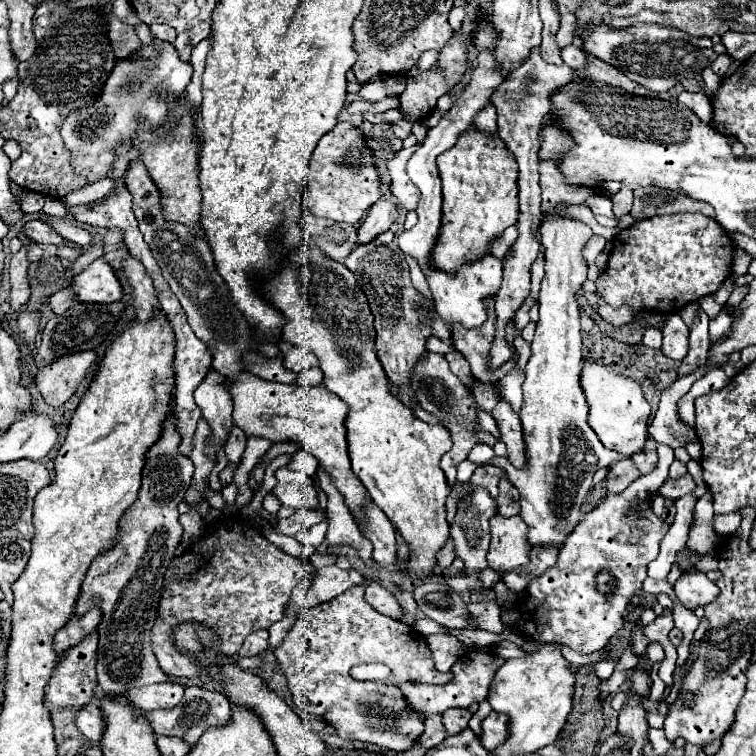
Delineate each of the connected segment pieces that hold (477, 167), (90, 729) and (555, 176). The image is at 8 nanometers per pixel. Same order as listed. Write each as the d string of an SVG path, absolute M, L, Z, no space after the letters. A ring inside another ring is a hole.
M472 129L460 135L458 143L438 155L438 171L442 179L442 225L436 245L430 253L432 267L454 275L462 265L474 263L490 255L490 245L506 227L518 221L518 169L502 139L488 139Z
M94 699L94 703L90 703L90 707L82 707L82 711L76 713L76 723L78 723L78 729L90 741L100 741L100 737L104 735L106 723L104 723L104 715L102 715L96 699Z
M540 161L540 189L542 189L542 213L558 205L580 205L590 195L590 187L566 187L556 161Z

